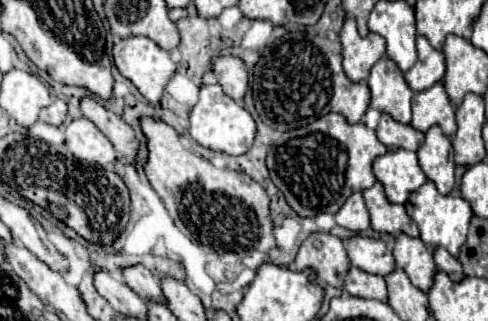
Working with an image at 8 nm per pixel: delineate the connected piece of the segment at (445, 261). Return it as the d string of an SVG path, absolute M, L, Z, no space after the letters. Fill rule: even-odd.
M435 249L433 257L435 257L439 269L445 271L451 277L451 281L463 281L465 273L463 273L463 269L461 269L461 265L459 265L459 261L455 257L451 257L445 249Z

